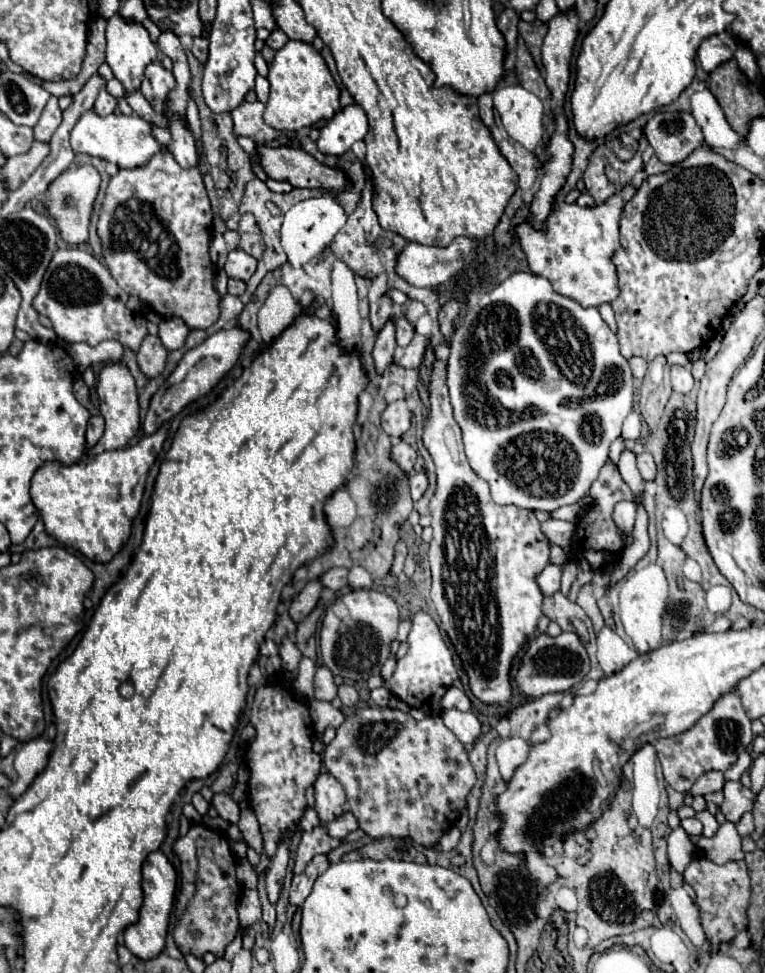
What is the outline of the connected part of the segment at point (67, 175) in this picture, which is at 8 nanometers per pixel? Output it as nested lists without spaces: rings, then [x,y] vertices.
[[[77,165],[71,169],[65,169],[57,179],[53,179],[45,191],[43,207],[45,213],[55,219],[55,225],[59,229],[59,235],[65,243],[81,245],[89,239],[89,221],[93,215],[93,203],[99,193],[101,175],[93,165]]]

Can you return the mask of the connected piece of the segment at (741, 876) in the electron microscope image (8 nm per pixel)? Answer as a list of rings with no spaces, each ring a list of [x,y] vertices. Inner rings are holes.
[[[693,857],[683,873],[685,881],[695,891],[695,905],[701,913],[701,927],[709,941],[709,951],[717,953],[723,943],[731,943],[737,933],[747,927],[747,905],[749,905],[749,873],[745,861],[729,861],[725,865],[717,865],[707,857]]]

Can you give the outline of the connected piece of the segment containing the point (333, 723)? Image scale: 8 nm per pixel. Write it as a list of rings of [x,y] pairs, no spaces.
[[[311,701],[309,703],[309,709],[311,709],[313,725],[315,725],[315,729],[319,733],[323,733],[327,727],[337,729],[343,723],[343,713],[339,709],[335,709],[327,701]]]

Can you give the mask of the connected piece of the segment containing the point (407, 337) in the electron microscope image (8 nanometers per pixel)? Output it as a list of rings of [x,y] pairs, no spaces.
[[[397,317],[395,327],[397,327],[397,345],[407,347],[415,335],[415,327],[405,317]]]

